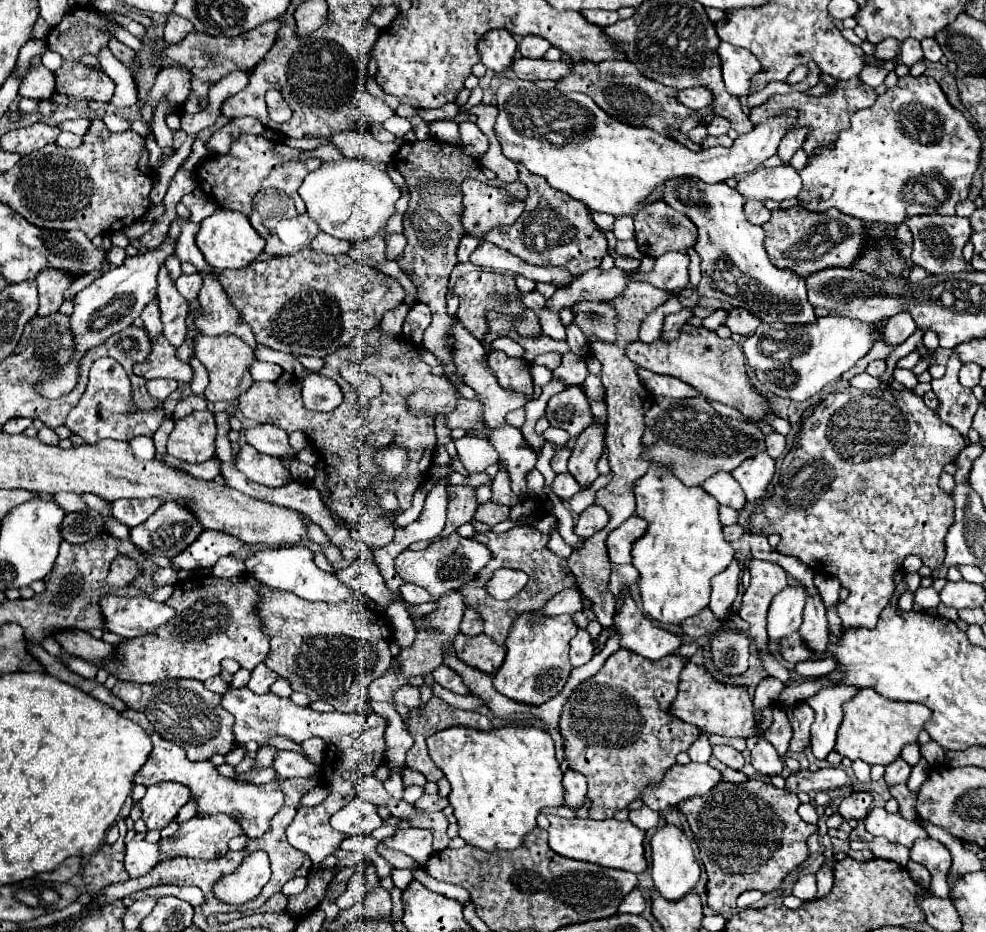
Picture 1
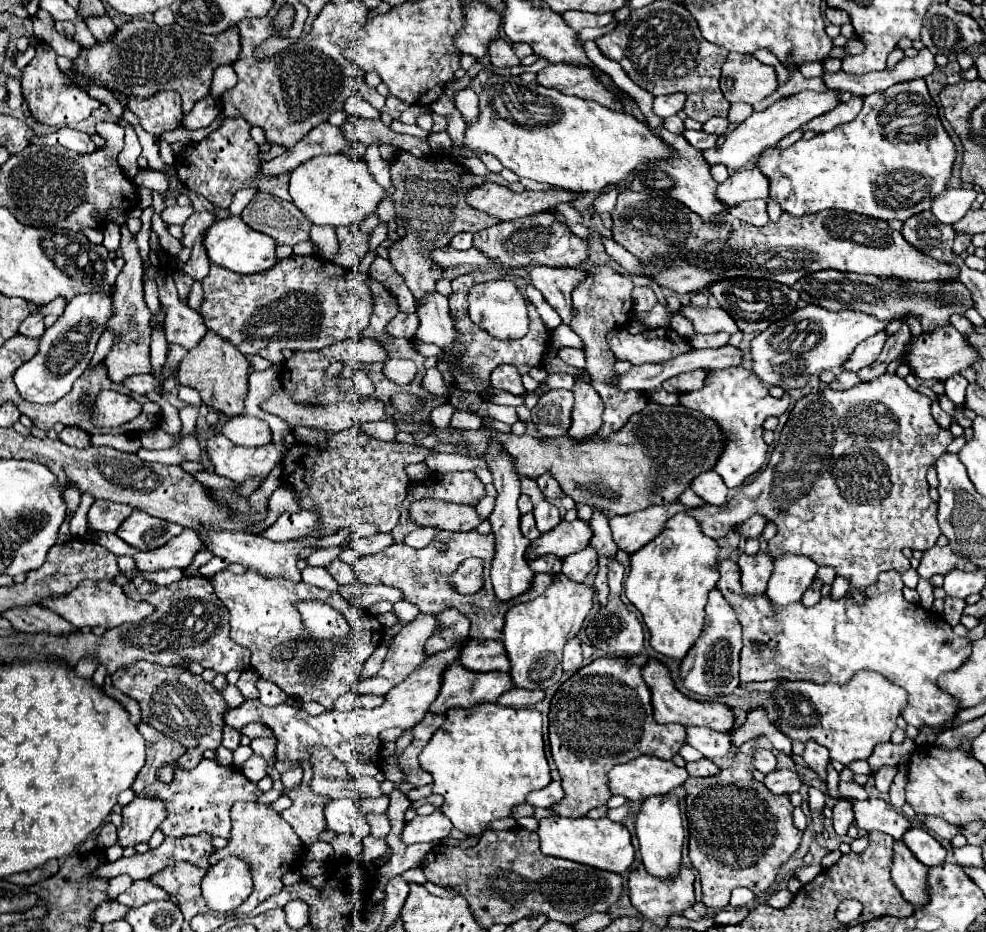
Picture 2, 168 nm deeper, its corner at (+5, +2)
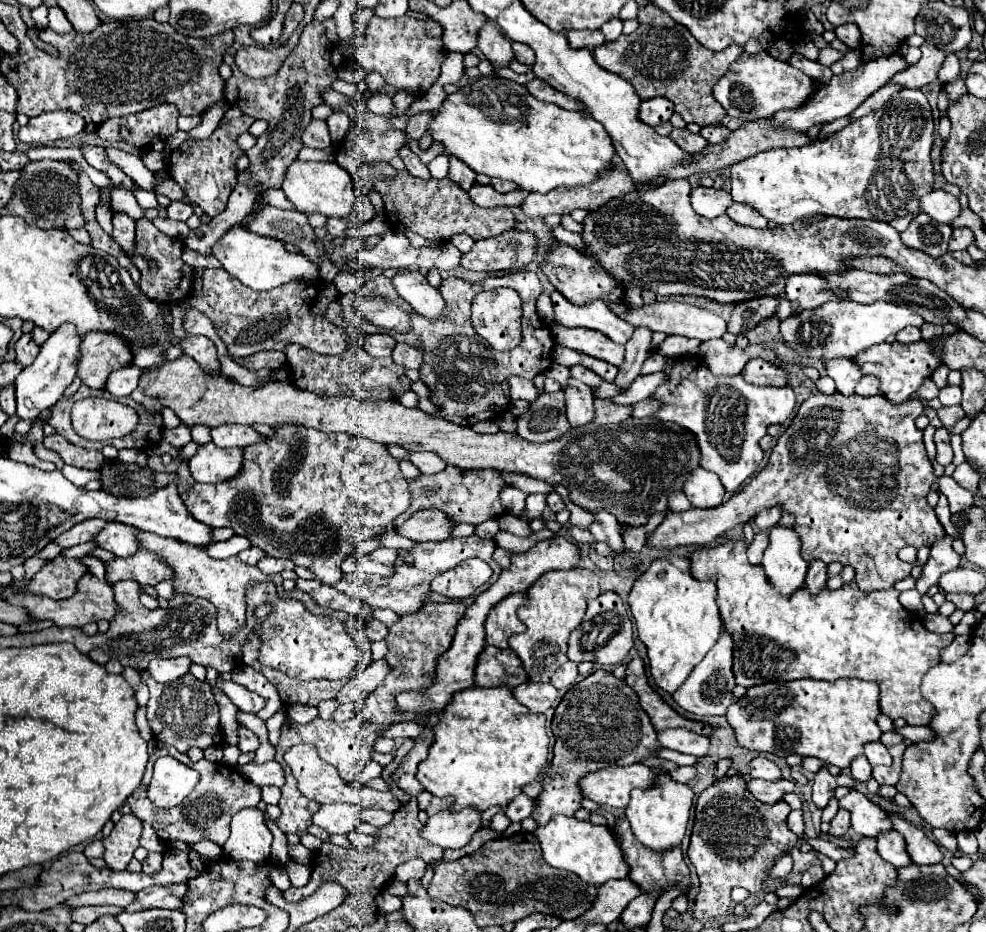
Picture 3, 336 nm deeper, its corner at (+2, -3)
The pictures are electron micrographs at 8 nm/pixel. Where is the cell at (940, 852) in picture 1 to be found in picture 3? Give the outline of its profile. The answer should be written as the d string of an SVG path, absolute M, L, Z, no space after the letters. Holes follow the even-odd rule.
M875 802L875 804L877 804L877 805L878 805L878 806L881 806L881 808L883 808L883 810L885 810L885 812L887 812L887 814L889 814L889 818L891 818L891 822L893 822L893 824L895 824L895 830L897 830L897 832L899 832L899 834L901 834L901 836L903 836L903 838L905 838L905 842L907 842L907 852L909 852L909 856L911 856L911 860L913 860L913 864L919 864L919 866L923 866L923 864L937 864L937 862L941 862L941 860L943 860L943 852L941 852L941 848L939 848L939 846L937 846L937 844L935 844L935 842L933 842L933 840L931 840L931 838L927 838L927 834L925 834L925 832L923 832L923 830L921 830L921 828L917 828L917 826L913 826L913 824L909 824L909 822L905 822L905 820L903 820L903 818L899 818L899 815L898 815L898 814L897 814L897 813L898 813L898 812L896 812L896 811L895 811L895 810L893 810L893 809L892 809L892 808L891 808L891 807L890 807L890 806L882 806L882 805L879 805L879 804L878 804L878 803L876 803L876 802Z

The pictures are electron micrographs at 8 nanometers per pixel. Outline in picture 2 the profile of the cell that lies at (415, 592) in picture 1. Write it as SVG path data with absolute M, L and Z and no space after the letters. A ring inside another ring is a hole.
M360 583L344 585L344 587L340 587L338 595L362 611L370 611L372 605L376 605L380 601L390 601L390 603L402 601L400 591L386 587L386 585L360 585Z

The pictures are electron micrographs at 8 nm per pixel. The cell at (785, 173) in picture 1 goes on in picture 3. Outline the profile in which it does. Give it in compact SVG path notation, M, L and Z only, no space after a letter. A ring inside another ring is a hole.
M699 186L691 192L691 204L695 206L695 212L703 218L717 218L727 212L727 206L733 204L733 198L729 190Z

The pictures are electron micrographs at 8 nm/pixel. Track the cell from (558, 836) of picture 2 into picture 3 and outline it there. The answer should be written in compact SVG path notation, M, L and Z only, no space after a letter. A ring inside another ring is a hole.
M555 816L547 826L539 826L533 834L541 844L543 860L549 866L575 872L581 880L589 884L605 884L607 880L627 878L629 874L623 850L617 842L617 836L609 830L609 826L581 822L569 816Z

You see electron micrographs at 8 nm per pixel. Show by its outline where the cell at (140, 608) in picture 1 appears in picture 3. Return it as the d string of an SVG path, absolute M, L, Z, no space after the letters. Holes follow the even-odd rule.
M85 574L81 580L77 583L77 590L71 598L65 598L65 600L45 600L41 596L35 596L35 594L17 594L9 600L11 604L17 604L17 606L23 606L29 610L29 614L35 618L35 620L53 620L57 626L71 626L71 628L83 628L85 624L91 624L91 622L99 622L99 620L107 620L111 622L111 618L115 618L113 614L119 612L119 606L113 598L113 590L107 582L101 582L97 580L93 574Z

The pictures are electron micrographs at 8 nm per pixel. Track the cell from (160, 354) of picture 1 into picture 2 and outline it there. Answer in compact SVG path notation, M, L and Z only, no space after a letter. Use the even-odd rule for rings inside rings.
M126 225L120 227L122 239L120 239L120 249L122 249L122 257L126 261L122 273L116 279L116 291L114 291L114 305L112 305L112 317L106 323L106 329L110 329L114 333L114 345L108 351L108 355L102 359L110 381L114 383L122 383L124 377L128 375L136 375L136 373L150 373L150 317L152 313L148 311L146 303L144 303L144 295L142 295L142 257L138 253L138 245L134 241L134 235L128 231Z

